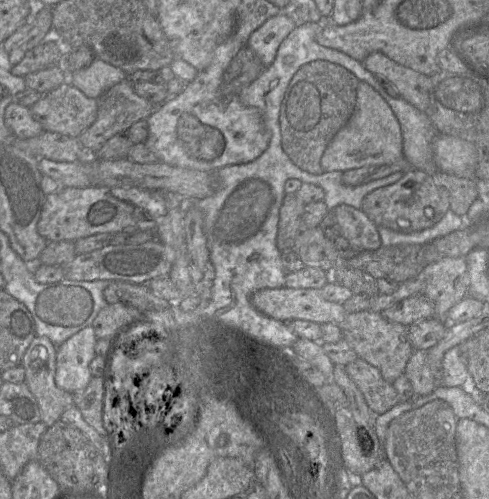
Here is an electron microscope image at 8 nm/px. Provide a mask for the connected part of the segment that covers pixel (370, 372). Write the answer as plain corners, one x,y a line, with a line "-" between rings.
358,357
344,368
373,415
383,414
399,403
393,384
388,383
374,366

